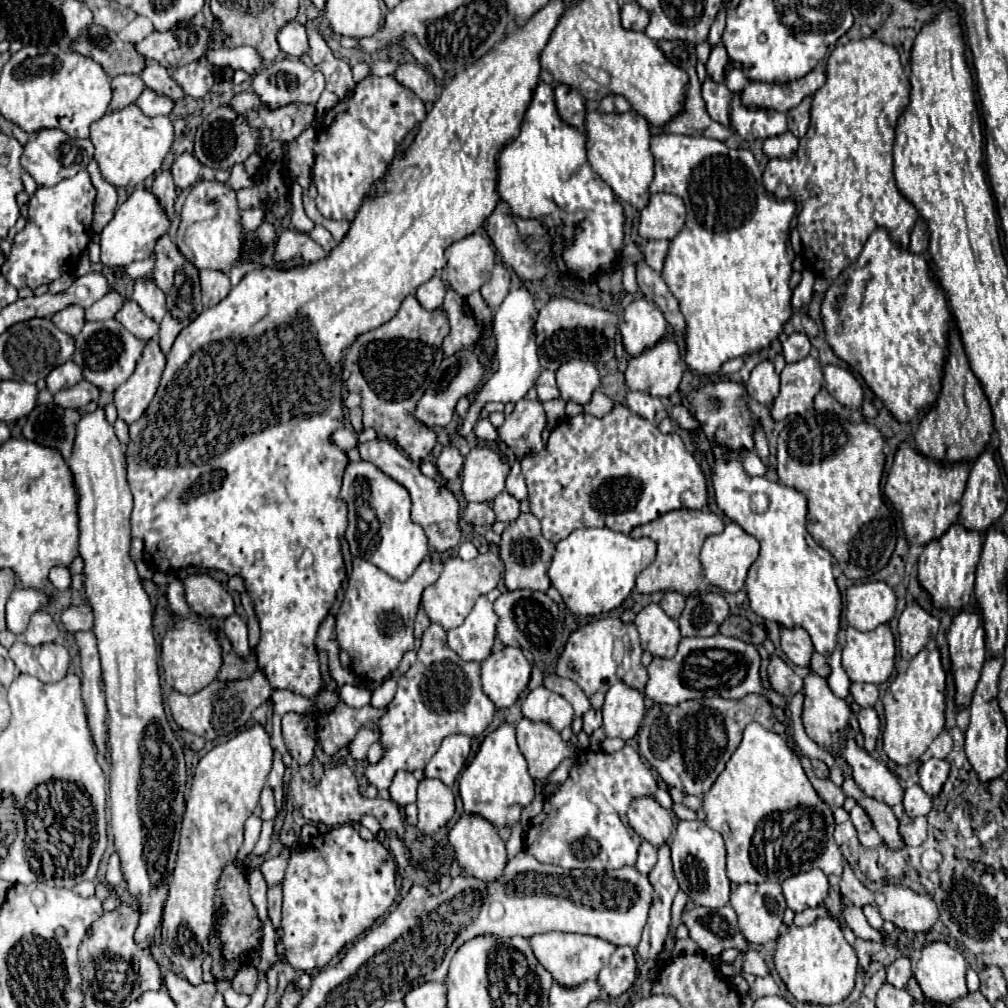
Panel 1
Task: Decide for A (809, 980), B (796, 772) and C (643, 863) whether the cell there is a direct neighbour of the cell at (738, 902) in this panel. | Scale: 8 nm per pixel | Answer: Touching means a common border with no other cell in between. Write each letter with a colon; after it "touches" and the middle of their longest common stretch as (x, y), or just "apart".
A: touches (779, 934)
B: touches (760, 882)
C: apart

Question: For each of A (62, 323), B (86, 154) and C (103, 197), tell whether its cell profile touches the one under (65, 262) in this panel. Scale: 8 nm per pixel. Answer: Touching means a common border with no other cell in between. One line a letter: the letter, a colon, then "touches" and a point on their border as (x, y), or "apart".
A: apart
B: touches (63, 179)
C: touches (95, 199)

